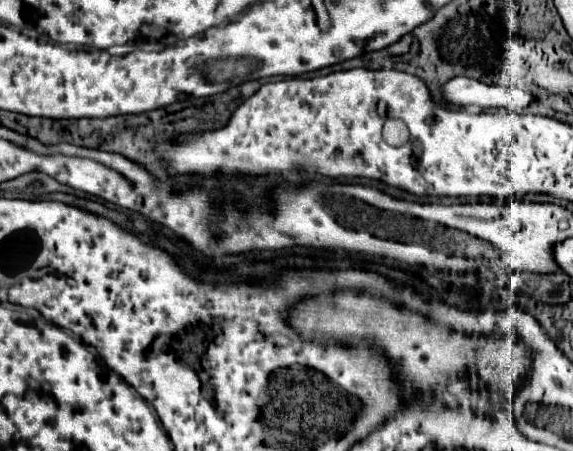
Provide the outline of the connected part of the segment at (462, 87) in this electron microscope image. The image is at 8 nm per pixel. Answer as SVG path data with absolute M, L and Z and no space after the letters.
M453 77L441 87L441 95L447 103L457 107L481 107L481 109L509 109L509 111L521 111L529 103L533 103L533 97L527 91L521 91L517 87L501 87L501 85L485 85L477 79L469 77Z

